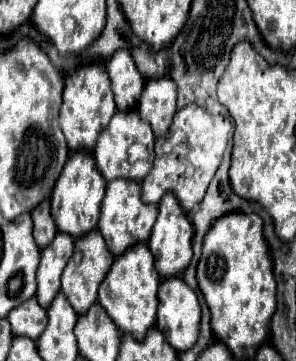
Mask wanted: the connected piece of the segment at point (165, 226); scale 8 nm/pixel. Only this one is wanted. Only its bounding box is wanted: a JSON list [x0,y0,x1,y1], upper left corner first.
[149,192,193,278]

